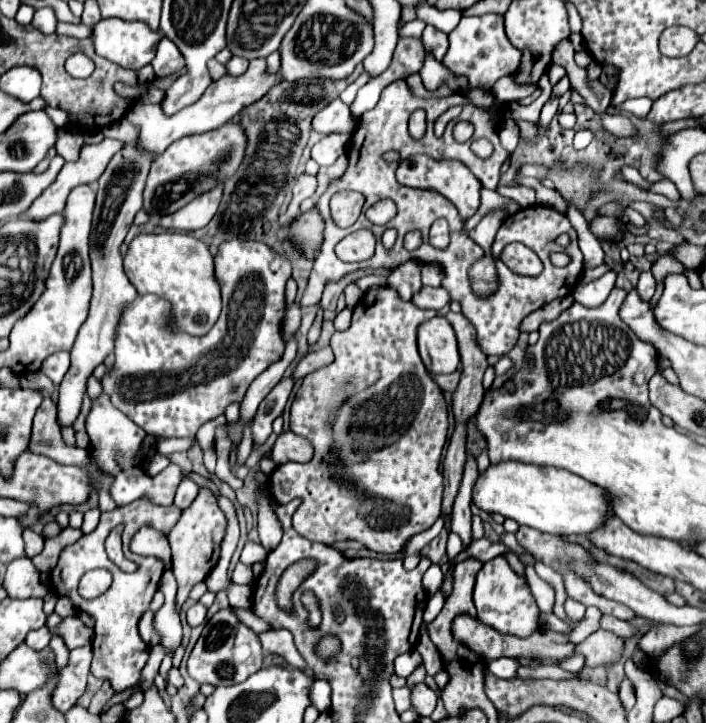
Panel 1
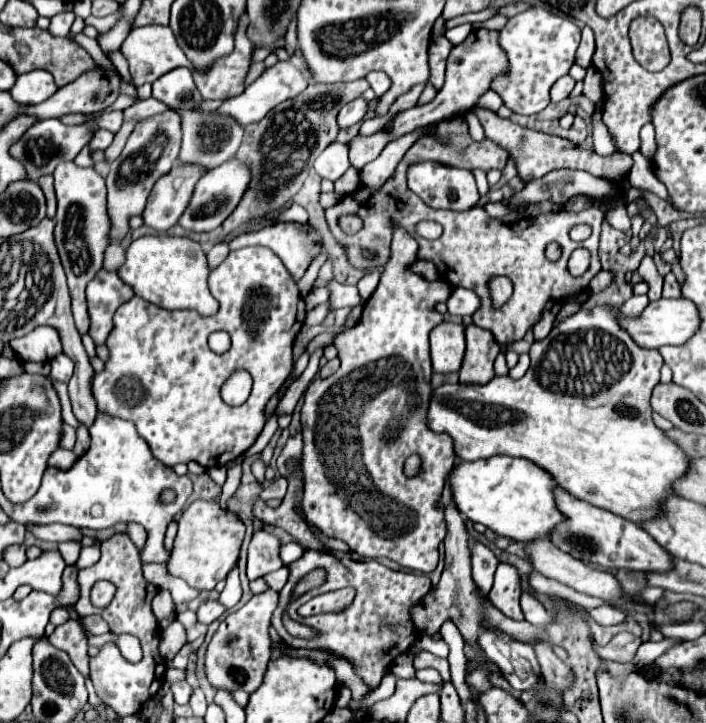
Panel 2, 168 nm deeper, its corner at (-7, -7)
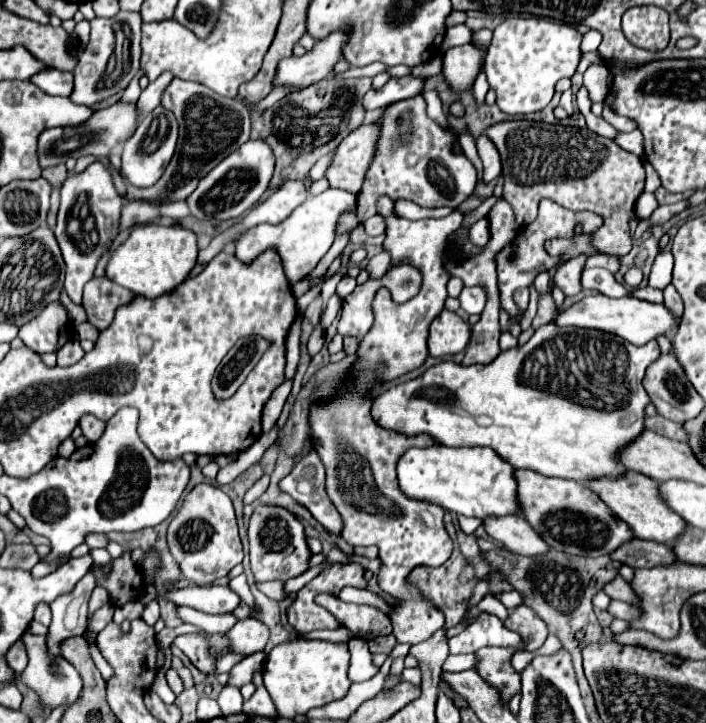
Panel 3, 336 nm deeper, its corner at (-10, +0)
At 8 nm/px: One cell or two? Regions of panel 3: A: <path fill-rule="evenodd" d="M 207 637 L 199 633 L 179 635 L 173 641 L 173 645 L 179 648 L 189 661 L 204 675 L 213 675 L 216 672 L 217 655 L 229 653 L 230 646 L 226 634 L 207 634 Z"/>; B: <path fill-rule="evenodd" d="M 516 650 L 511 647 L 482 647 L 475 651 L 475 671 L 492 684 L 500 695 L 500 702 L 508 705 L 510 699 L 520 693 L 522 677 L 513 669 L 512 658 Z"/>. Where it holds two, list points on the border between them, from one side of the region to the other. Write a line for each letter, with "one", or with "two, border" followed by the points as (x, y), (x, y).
A: one
B: one

